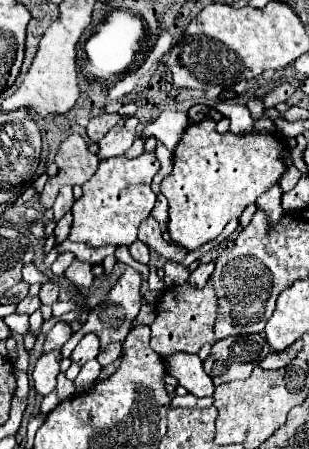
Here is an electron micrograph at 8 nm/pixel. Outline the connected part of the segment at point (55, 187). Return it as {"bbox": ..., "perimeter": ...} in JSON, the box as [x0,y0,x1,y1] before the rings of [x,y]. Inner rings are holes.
{"bbox":[40,133,98,199],"perimeter":[[[78,133],[68,135],[60,143],[54,163],[58,165],[58,175],[48,179],[40,195],[42,199],[56,199],[60,187],[72,183],[72,177],[74,177],[74,185],[84,185],[98,167],[96,155],[88,151],[86,141]]]}

